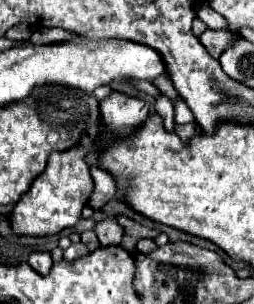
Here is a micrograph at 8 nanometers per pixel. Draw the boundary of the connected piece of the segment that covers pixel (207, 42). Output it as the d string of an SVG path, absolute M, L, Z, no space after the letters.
M205 30L199 40L213 58L219 58L225 48L233 46L233 42L237 40L237 34L235 32L231 34L229 30Z

